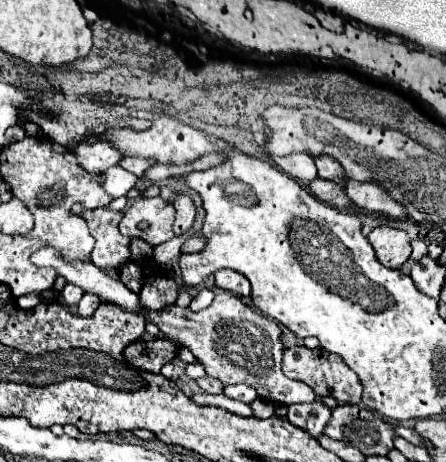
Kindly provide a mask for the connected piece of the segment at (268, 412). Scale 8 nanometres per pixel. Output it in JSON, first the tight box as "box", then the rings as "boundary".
{"box":[250,397,275,419],"boundary":[[[258,397],[250,404],[255,417],[259,419],[267,419],[274,414],[275,405],[269,401],[265,401]]]}

